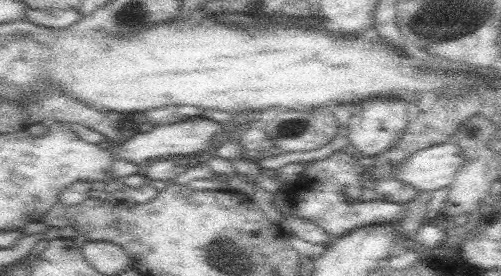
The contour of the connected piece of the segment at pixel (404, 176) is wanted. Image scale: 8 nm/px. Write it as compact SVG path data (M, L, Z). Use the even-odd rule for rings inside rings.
M443 143L421 149L395 169L395 178L425 194L452 184L465 165L465 154L458 143Z

